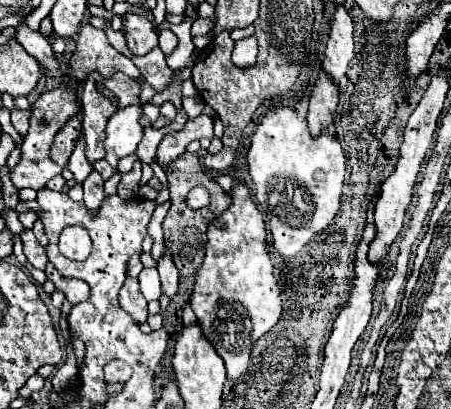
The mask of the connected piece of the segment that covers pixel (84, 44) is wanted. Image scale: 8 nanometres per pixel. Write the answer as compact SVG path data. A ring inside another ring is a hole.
M82 24L80 32L78 32L78 44L68 62L66 74L82 84L90 72L98 72L106 78L112 76L114 72L124 72L126 76L130 76L134 80L138 80L142 76L130 58L118 54L110 46L110 42L102 30L90 26L90 24Z

